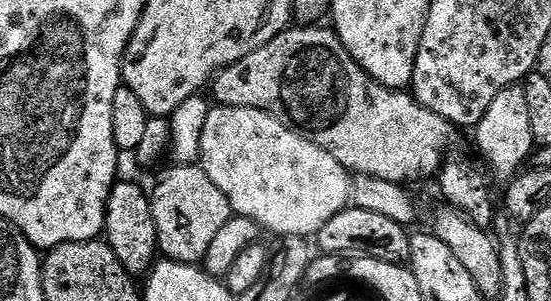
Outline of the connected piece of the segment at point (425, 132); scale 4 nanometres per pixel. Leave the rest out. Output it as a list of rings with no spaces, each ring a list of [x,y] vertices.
[[[293,25],[279,32],[255,53],[221,68],[211,80],[212,89],[212,98],[220,106],[266,111],[299,137],[327,149],[346,171],[402,185],[409,185],[412,179],[436,176],[447,158],[445,147],[452,145],[455,134],[453,124],[419,105],[408,90],[392,91],[372,79],[347,53],[337,32],[325,25]]]

